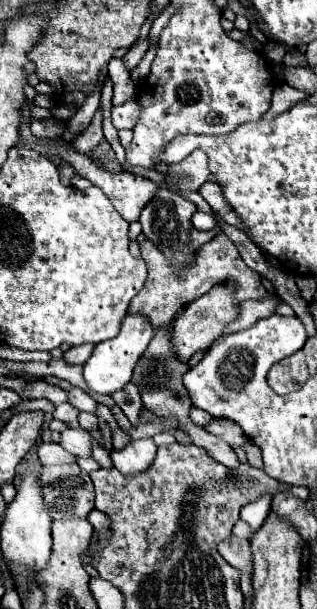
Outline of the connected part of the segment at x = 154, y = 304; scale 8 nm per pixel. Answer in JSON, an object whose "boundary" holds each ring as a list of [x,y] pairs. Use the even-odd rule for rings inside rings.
{"boundary":[[[216,235],[212,241],[204,243],[196,253],[194,265],[190,265],[188,269],[182,271],[182,279],[178,279],[174,275],[168,259],[158,251],[158,247],[154,243],[144,241],[140,245],[140,251],[142,251],[142,259],[144,259],[144,263],[148,267],[148,279],[146,279],[144,287],[140,289],[140,293],[132,299],[128,311],[148,317],[148,321],[154,327],[170,323],[184,305],[192,303],[194,299],[202,297],[204,293],[208,293],[214,285],[220,285],[220,283],[230,281],[230,279],[236,281],[234,297],[236,297],[238,303],[242,303],[246,299],[264,299],[266,297],[266,289],[260,287],[260,279],[262,277],[256,271],[252,271],[248,265],[244,265],[236,245],[226,235]]]}

